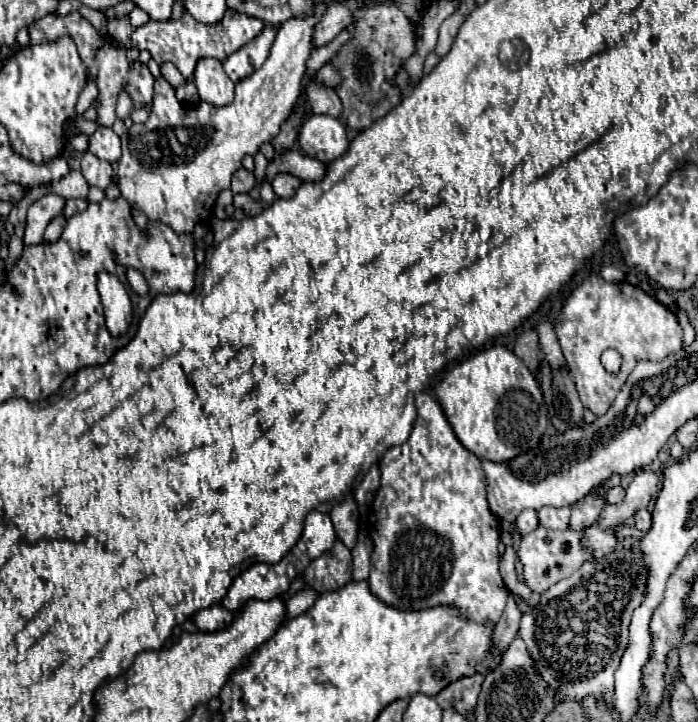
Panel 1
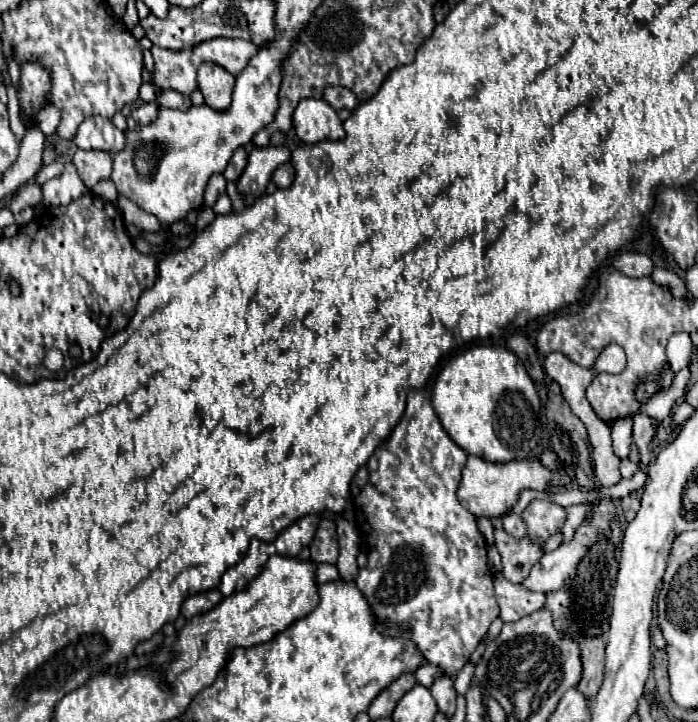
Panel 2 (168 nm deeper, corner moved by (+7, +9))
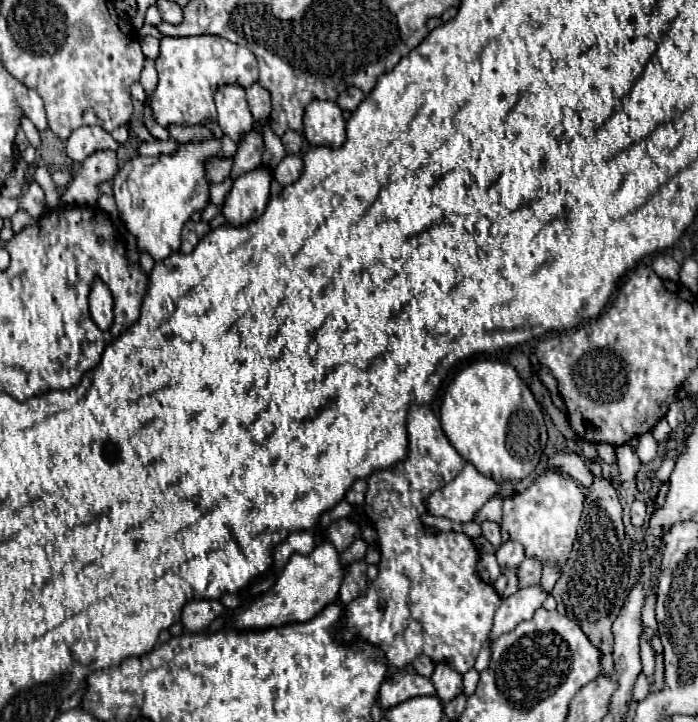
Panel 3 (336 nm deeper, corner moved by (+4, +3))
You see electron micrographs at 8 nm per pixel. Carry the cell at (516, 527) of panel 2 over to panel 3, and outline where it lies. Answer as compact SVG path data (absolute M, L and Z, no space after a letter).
M508 540L496 550L496 558L502 568L504 566L520 566L520 562L524 560L524 546L516 540Z

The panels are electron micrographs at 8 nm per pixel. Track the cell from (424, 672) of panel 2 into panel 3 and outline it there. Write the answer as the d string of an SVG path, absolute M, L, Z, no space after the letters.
M416 658L414 664L412 664L412 668L414 668L420 676L430 678L432 672L434 672L434 662L430 662L430 658Z

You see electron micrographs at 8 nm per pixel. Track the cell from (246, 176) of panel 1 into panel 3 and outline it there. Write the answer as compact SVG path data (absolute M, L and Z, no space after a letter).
M250 132L238 146L238 152L234 156L232 164L232 174L230 178L236 180L238 176L254 170L260 166L260 156L262 156L264 144L262 144L262 134L260 132Z

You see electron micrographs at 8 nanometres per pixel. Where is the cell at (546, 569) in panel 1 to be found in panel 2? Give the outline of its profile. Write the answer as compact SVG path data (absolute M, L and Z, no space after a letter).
M495 524L495 546L501 554L503 576L513 584L523 582L529 576L531 566L543 556L537 542L529 538L515 540L503 530L501 524Z

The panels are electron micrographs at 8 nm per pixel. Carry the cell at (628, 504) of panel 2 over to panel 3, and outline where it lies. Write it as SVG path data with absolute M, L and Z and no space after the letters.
M636 500L636 502L632 504L632 510L630 510L630 520L632 520L632 524L634 524L636 528L640 528L640 526L646 522L646 518L648 518L648 506L646 506L644 502Z

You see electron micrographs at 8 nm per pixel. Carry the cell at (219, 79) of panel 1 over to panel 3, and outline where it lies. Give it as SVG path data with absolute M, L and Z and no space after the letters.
M226 84L216 88L214 102L218 110L218 124L226 136L240 140L252 130L252 114L248 110L242 86Z

